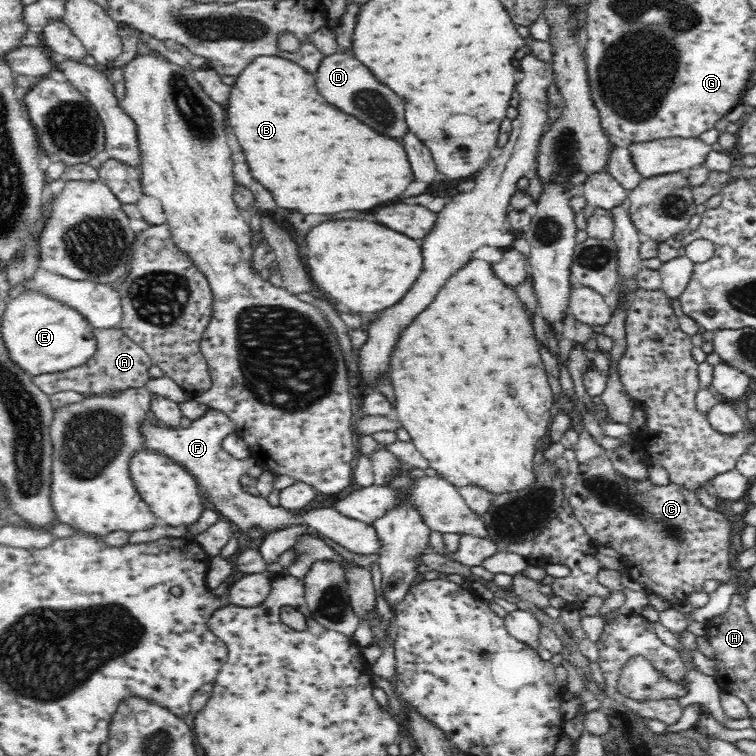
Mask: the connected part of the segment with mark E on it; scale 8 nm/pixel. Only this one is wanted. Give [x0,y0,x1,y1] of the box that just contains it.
[1,288,98,376]

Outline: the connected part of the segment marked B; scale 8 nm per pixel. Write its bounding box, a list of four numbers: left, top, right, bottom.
[230,56,414,214]

